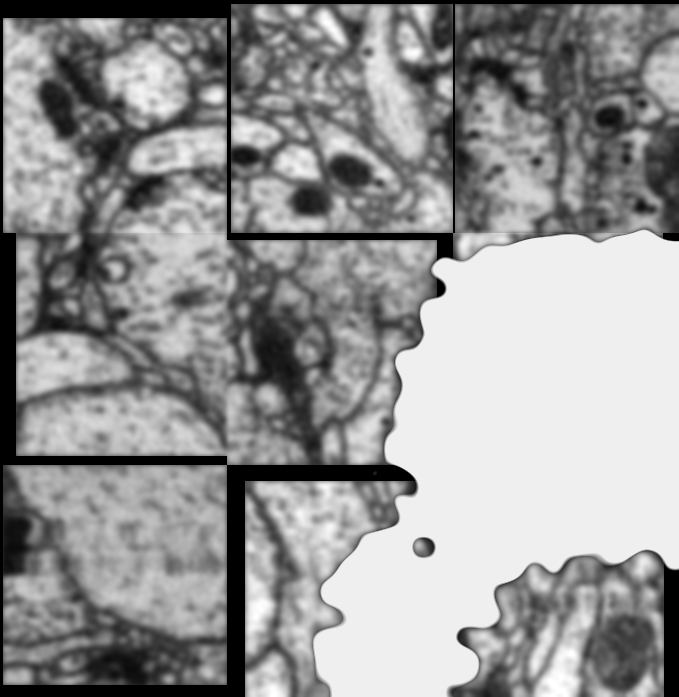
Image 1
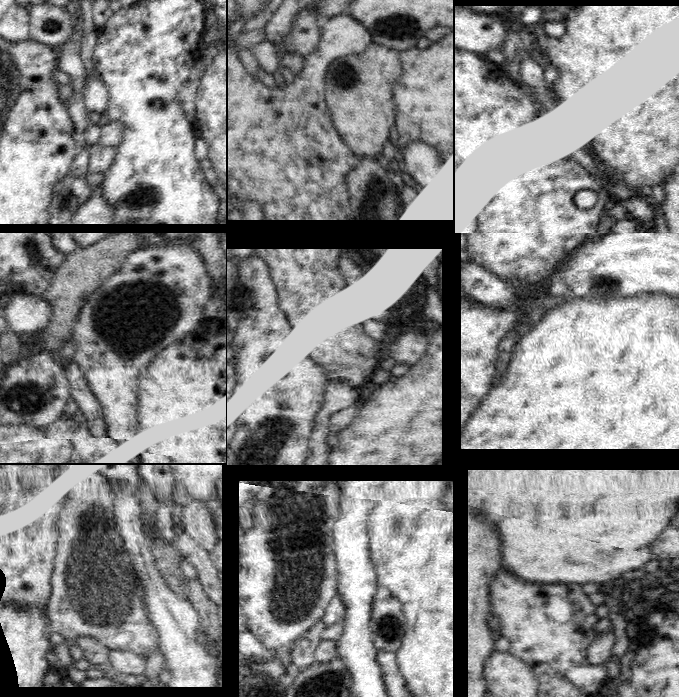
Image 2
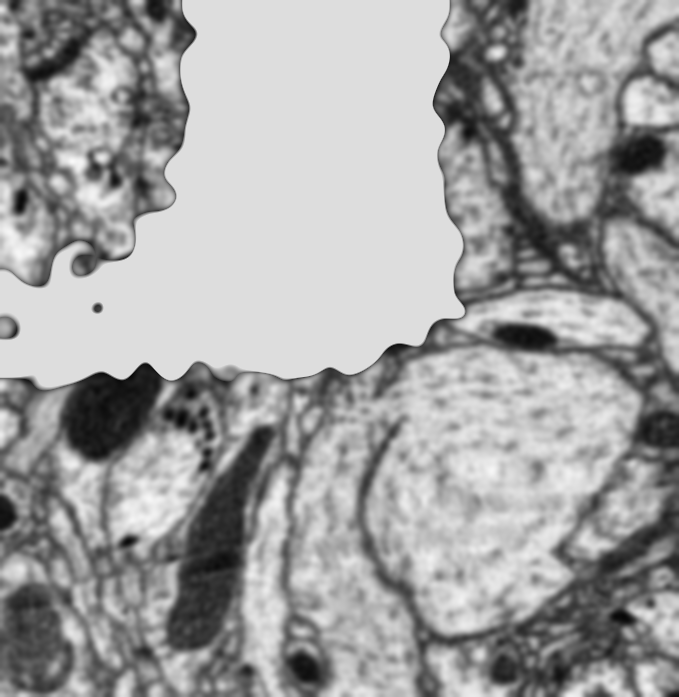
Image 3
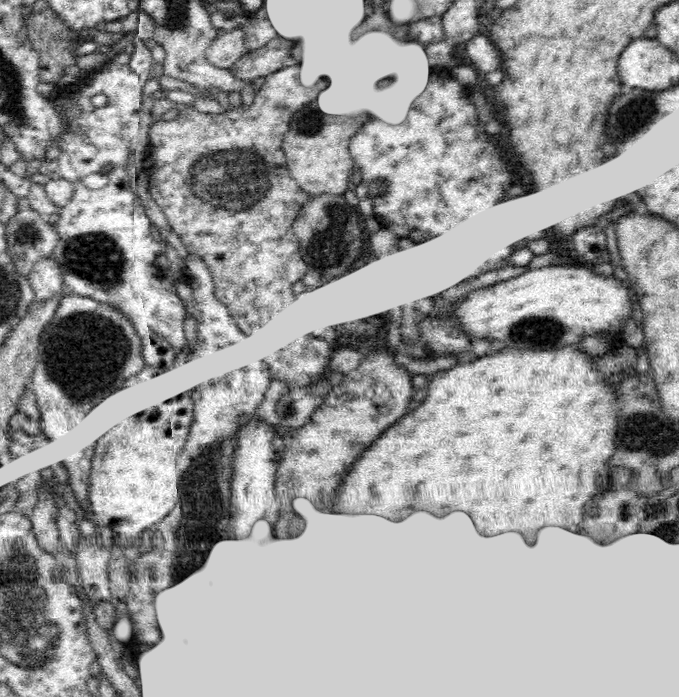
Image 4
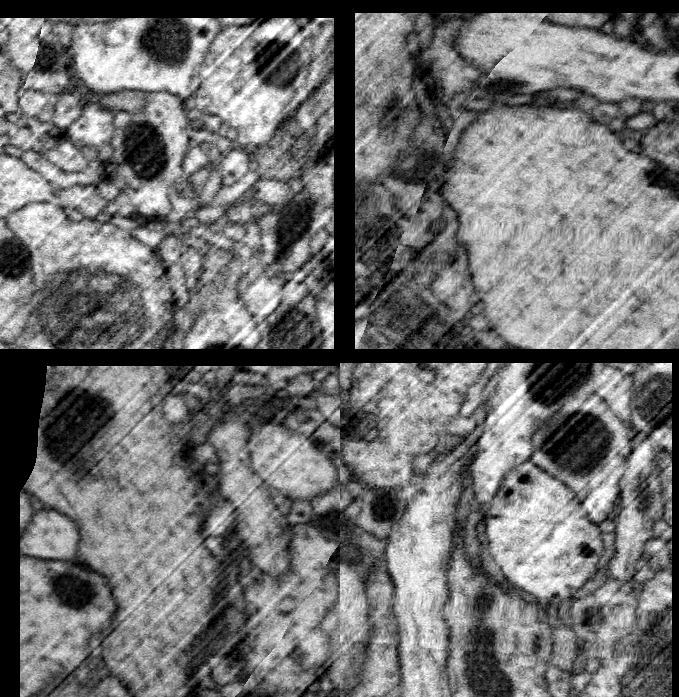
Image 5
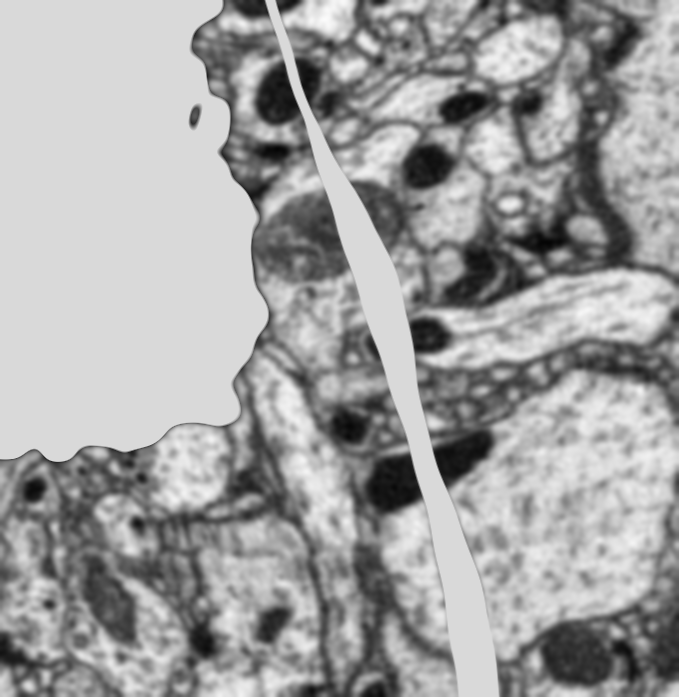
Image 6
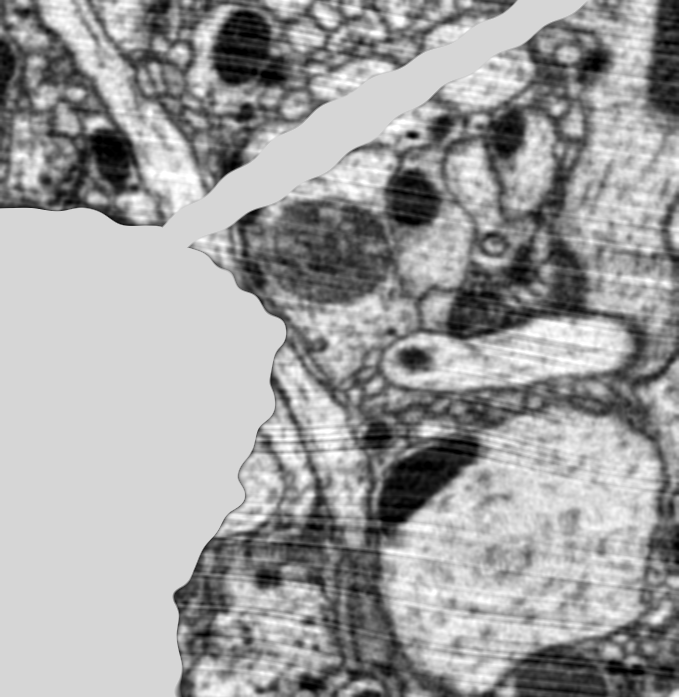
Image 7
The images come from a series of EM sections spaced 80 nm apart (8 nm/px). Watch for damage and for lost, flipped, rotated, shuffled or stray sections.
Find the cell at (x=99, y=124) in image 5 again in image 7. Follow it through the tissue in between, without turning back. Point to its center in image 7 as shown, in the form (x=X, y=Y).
(x=307, y=38)

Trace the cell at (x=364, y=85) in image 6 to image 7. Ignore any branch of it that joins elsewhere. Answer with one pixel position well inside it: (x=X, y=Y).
(x=369, y=29)

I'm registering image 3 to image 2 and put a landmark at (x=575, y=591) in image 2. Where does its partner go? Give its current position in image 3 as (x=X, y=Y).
(x=496, y=636)

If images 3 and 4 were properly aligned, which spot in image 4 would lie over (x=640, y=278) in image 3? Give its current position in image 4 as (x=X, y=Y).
(x=646, y=255)

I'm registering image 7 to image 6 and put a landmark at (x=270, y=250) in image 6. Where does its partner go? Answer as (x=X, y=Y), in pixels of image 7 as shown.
(x=283, y=261)

